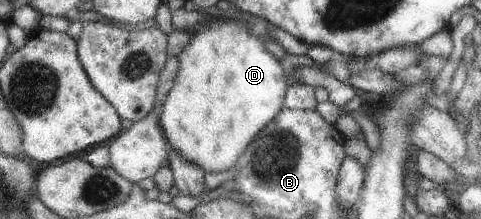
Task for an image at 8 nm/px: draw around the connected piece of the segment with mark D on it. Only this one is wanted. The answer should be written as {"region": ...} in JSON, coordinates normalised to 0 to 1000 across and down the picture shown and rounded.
{"region":[[[482,87],[424,91],[412,132],[391,142],[395,187],[368,251],[370,324],[328,507],[333,598],[347,671],[378,726],[412,753],[424,790],[478,772],[532,607],[541,607],[584,502],[599,397],[580,269],[549,224],[549,174],[520,151],[509,100]]]}

